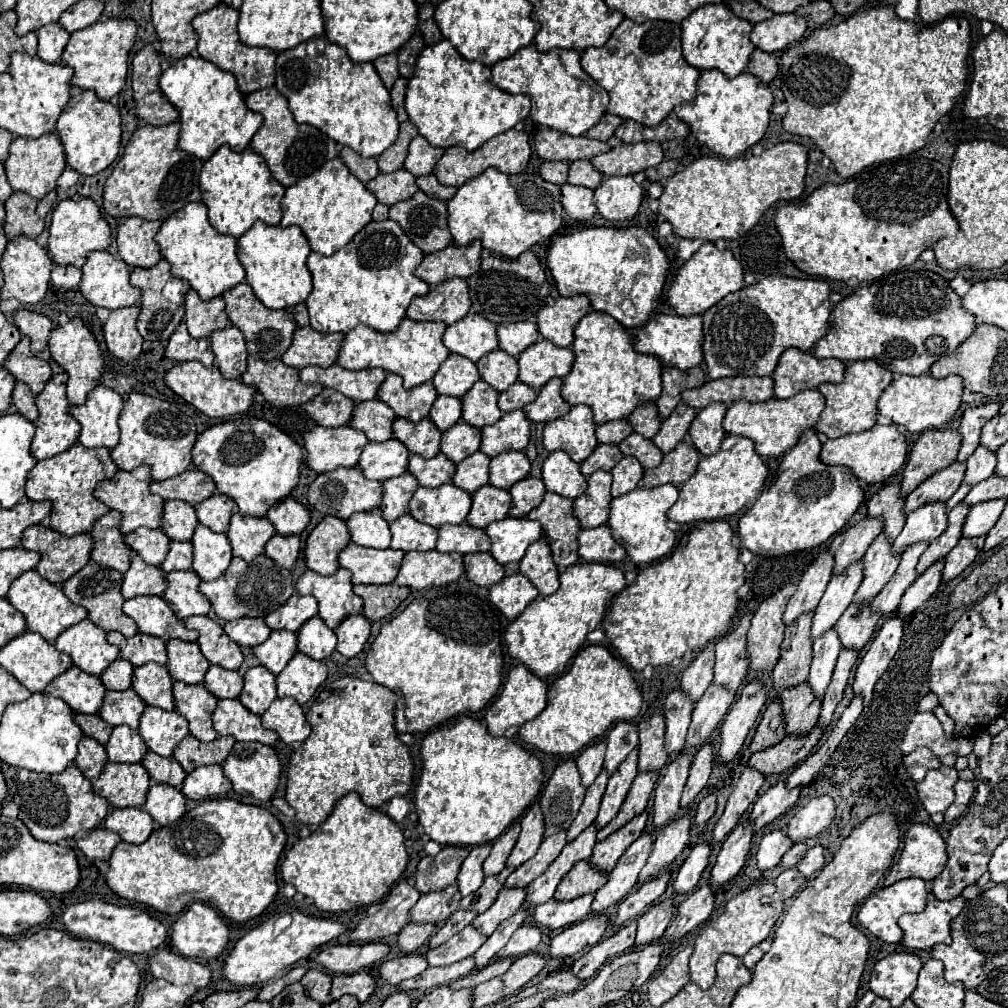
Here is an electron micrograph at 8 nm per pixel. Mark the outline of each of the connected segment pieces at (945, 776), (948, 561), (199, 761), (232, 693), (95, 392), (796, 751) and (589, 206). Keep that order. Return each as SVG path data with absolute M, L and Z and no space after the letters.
M939 766L927 772L923 782L917 784L917 796L929 814L945 812L945 808L955 800L953 786L957 782L957 770L951 766Z
M975 536L975 538L961 538L959 544L949 552L945 558L945 568L943 568L943 580L953 580L959 576L973 560L975 556L983 550L985 536Z
M185 736L179 742L179 746L175 748L173 758L189 774L197 766L223 764L225 758L229 756L229 750L231 750L233 744L235 744L235 740L231 736L219 736L215 742L209 742L209 744L203 744L197 738L193 738L193 736Z
M209 666L207 674L203 678L203 684L219 700L237 698L243 688L243 678L235 670L225 670L221 666Z
M97 386L87 394L85 404L71 406L69 414L81 424L79 444L87 448L115 448L119 442L117 418L123 398L105 386Z
M815 724L815 728L809 734L803 734L803 736L791 734L787 738L783 738L779 744L753 754L749 764L753 768L757 768L759 772L763 772L765 776L781 774L781 772L797 766L805 756L809 756L821 736L823 736L823 728L819 724Z
M563 184L561 194L563 194L563 208L573 220L589 220L595 214L597 208L593 204L593 190L585 186Z

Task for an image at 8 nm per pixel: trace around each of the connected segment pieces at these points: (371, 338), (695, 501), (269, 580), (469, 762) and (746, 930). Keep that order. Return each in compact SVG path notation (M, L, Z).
M405 318L397 330L389 334L381 334L369 326L357 326L345 334L341 344L337 364L345 370L365 370L365 368L383 368L385 372L399 374L403 378L405 388L413 388L431 380L443 360L449 356L449 350L443 346L443 322L415 322Z
M725 436L721 452L699 460L697 472L681 486L679 500L669 508L667 518L679 524L697 520L721 520L725 516L737 514L739 510L751 506L767 478L767 466L761 456L755 454L753 440L745 436Z
M259 554L253 562L245 562L241 558L233 558L229 568L211 582L201 582L199 592L211 602L213 612L219 620L237 620L243 616L249 618L265 618L269 612L277 610L285 604L293 594L293 578L289 570L277 566L265 554Z
M455 716L441 728L427 734L421 742L419 756L423 766L415 784L415 812L419 816L419 824L425 828L425 834L443 846L477 846L493 842L515 818L523 814L523 810L537 800L543 786L543 766L533 754L509 738L495 738L487 734L487 728L469 716Z
M769 882L753 884L751 888L743 890L735 898L731 898L725 906L725 912L717 920L713 920L711 924L707 924L703 928L703 932L695 940L693 954L689 958L689 978L691 978L691 982L701 986L703 990L711 988L713 982L715 982L715 976L717 976L715 974L715 964L717 964L721 954L727 952L727 954L743 956L753 946L757 946L759 942L763 942L769 936L773 924L777 922L777 918L783 912L783 902L781 900L775 900L775 902L769 902L769 904L761 902L763 896L771 896L773 892L775 892L775 886L769 884Z

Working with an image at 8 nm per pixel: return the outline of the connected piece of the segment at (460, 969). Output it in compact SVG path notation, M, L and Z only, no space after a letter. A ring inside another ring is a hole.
M469 956L465 960L459 960L455 964L443 966L443 968L427 968L421 976L415 976L415 978L409 978L409 980L401 982L399 990L403 990L403 992L409 992L409 990L431 990L431 988L449 984L455 978L467 976L473 968L475 968L473 956Z

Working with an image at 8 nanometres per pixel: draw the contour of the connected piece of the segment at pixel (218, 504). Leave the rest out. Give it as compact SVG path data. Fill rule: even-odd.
M213 494L207 500L195 504L193 508L203 526L211 528L213 532L227 532L235 502L223 494Z

